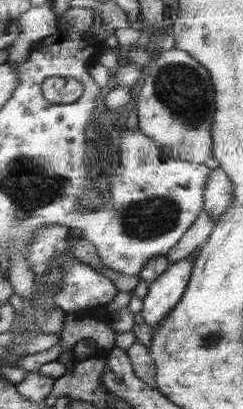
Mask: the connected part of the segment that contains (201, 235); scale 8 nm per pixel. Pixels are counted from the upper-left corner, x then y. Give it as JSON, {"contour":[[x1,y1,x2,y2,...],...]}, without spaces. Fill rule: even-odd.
{"contour":[[202,211,199,219,188,229,188,232,180,238,180,242,170,250,170,254,168,254,167,257,168,265,173,265,176,262,189,258,188,256,190,256,194,250,198,250,200,246,203,246,209,240,216,225,216,221,210,217,210,213]]}

